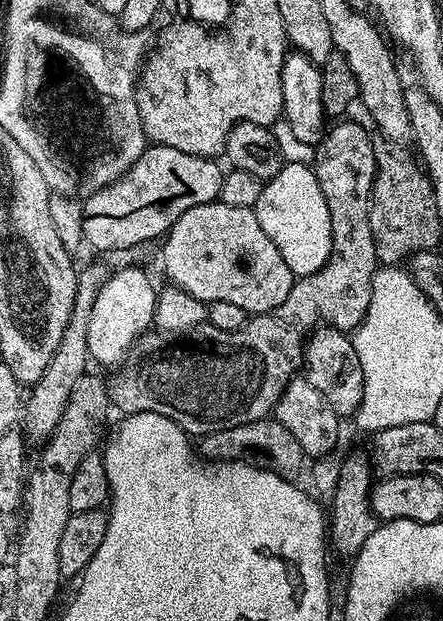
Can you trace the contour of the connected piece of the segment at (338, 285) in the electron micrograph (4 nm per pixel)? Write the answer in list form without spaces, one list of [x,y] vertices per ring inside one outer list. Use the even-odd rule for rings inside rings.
[[[338,121],[334,128],[332,126],[325,132],[321,142],[317,144],[314,152],[314,176],[320,185],[320,193],[324,193],[324,201],[328,201],[328,217],[332,217],[332,249],[326,264],[320,270],[311,275],[303,275],[295,278],[294,287],[288,293],[288,301],[284,301],[284,305],[280,305],[271,311],[265,311],[263,315],[250,315],[246,323],[240,329],[235,331],[221,331],[218,328],[209,325],[203,326],[197,332],[198,335],[198,351],[194,347],[186,347],[182,352],[170,351],[167,355],[162,355],[159,359],[154,359],[151,363],[143,365],[139,371],[130,371],[127,375],[118,375],[114,380],[109,380],[108,390],[110,392],[110,402],[115,408],[119,407],[122,413],[126,415],[135,415],[136,413],[160,413],[164,417],[168,417],[172,421],[176,421],[176,425],[180,425],[183,431],[191,437],[201,437],[208,433],[216,433],[220,429],[232,429],[236,425],[244,425],[251,423],[257,419],[267,418],[273,412],[274,407],[278,403],[278,398],[284,393],[284,389],[290,383],[290,380],[299,374],[300,368],[304,363],[304,352],[306,350],[306,340],[311,331],[315,330],[319,325],[334,327],[338,331],[347,333],[353,332],[362,324],[362,319],[368,313],[368,301],[372,301],[372,277],[376,268],[379,266],[376,257],[376,245],[372,237],[372,225],[370,224],[370,199],[374,195],[374,174],[376,173],[376,165],[378,164],[378,155],[374,151],[374,143],[370,140],[370,135],[358,123],[342,123],[346,121]]]

